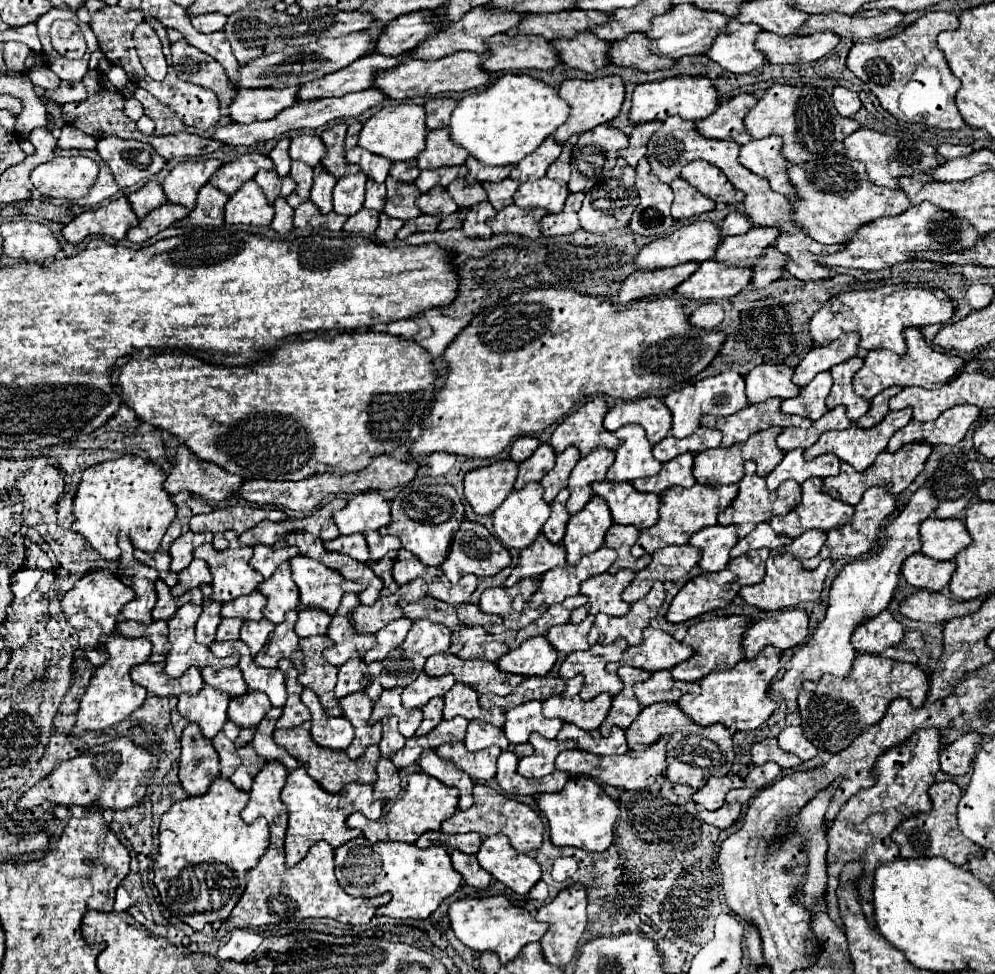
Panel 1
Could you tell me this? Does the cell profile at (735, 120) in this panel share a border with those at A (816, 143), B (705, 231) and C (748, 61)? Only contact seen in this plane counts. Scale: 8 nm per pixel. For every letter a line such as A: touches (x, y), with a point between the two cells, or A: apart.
A: touches (743, 120)
B: apart
C: apart

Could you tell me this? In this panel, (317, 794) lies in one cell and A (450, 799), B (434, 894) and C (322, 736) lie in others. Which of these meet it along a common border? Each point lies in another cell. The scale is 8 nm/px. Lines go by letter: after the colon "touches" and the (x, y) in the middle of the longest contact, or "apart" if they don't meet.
A: touches (364, 815)
B: touches (347, 841)
C: apart

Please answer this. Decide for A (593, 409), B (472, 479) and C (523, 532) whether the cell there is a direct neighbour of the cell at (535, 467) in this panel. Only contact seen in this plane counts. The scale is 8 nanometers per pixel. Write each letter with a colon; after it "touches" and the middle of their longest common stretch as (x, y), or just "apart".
A: touches (552, 448)
B: touches (515, 477)
C: touches (526, 484)

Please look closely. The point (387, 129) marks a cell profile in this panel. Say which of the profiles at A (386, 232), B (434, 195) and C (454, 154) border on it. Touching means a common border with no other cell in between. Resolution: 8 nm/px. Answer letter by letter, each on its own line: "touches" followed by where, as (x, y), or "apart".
A: apart
B: apart
C: touches (424, 145)

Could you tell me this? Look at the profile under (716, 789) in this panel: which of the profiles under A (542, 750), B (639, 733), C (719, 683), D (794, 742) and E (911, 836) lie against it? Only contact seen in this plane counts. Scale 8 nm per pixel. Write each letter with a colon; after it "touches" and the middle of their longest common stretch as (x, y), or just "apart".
A: apart
B: touches (709, 779)
C: apart
D: apart
E: apart

